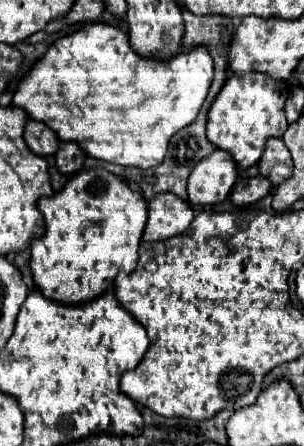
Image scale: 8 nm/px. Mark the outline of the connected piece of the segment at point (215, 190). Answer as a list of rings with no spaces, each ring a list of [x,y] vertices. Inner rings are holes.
[[[216,148],[194,166],[188,178],[188,200],[192,204],[220,204],[228,198],[236,178],[236,164],[232,164],[228,152],[220,152],[220,148]]]

